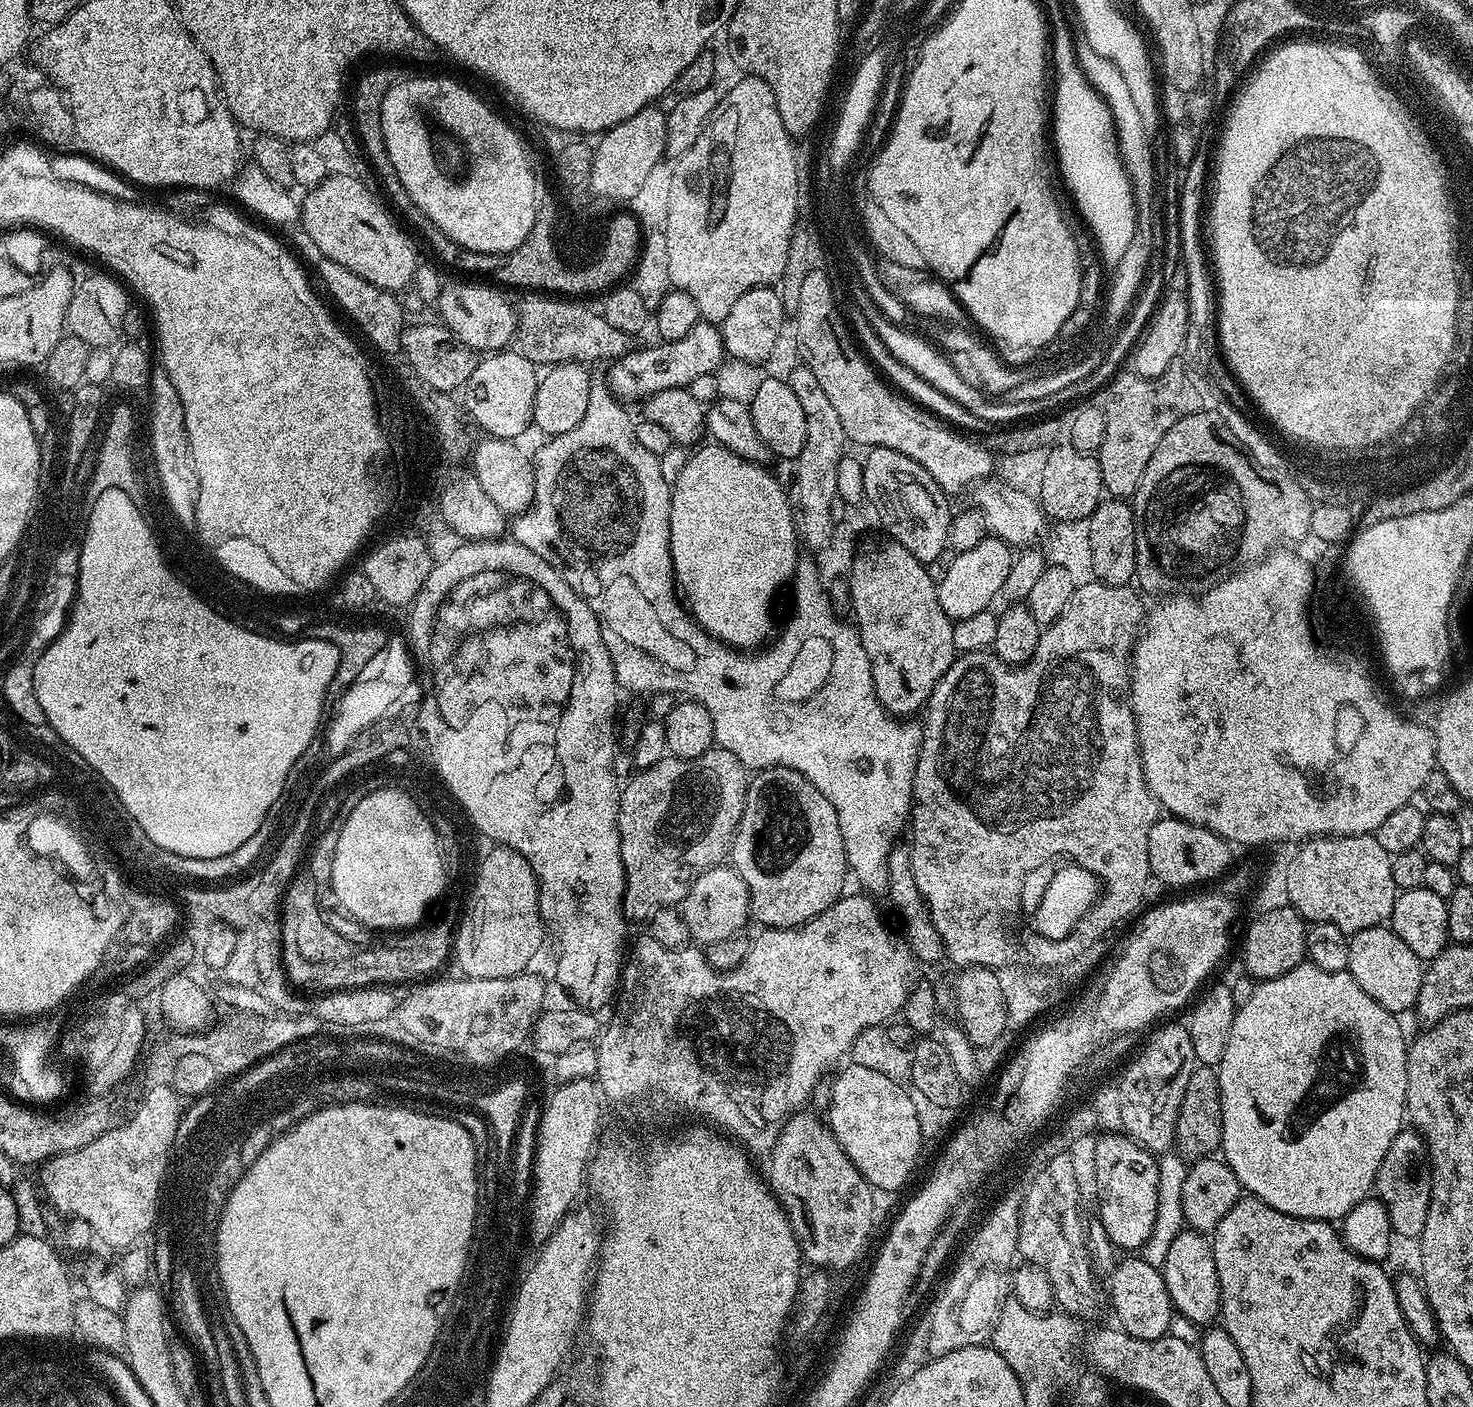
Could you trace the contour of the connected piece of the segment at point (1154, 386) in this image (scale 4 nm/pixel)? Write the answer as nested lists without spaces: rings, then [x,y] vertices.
[[[1174,363],[1161,376],[1154,378],[1142,378],[1132,370],[1127,370],[1128,372],[1124,370],[1111,377],[1112,385],[1105,390],[1104,400],[1102,399],[1106,418],[1106,435],[1102,438],[1102,446],[1098,453],[1104,491],[1109,497],[1131,498],[1135,496],[1138,482],[1142,474],[1146,474],[1146,466],[1150,463],[1154,450],[1158,450],[1158,442],[1162,442],[1166,430],[1170,430],[1174,422],[1201,411],[1200,392],[1192,385],[1190,376],[1182,364]]]

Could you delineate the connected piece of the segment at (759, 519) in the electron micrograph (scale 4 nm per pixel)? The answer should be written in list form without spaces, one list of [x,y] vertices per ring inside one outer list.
[[[708,442],[705,448],[697,447],[689,455],[682,474],[678,474],[678,482],[671,484],[672,501],[670,502],[670,554],[672,555],[672,569],[676,575],[676,587],[683,603],[686,605],[691,617],[714,640],[721,640],[729,648],[737,650],[756,650],[773,635],[772,632],[772,603],[780,592],[780,587],[787,585],[793,579],[798,555],[798,516],[794,511],[793,501],[784,493],[780,480],[772,472],[767,472],[763,463],[756,463],[740,457],[736,453],[723,448],[715,442]]]

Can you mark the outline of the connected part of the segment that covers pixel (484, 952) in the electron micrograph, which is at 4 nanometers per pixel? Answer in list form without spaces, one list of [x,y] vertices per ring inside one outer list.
[[[516,851],[493,852],[484,864],[482,887],[477,889],[464,925],[454,932],[454,964],[470,980],[510,978],[523,973],[546,941],[546,929],[540,919],[540,887],[536,875]]]

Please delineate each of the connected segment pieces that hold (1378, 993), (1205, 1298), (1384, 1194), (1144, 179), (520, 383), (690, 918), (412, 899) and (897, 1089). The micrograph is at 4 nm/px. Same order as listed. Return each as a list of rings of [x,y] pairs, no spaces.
[[[1391,927],[1367,928],[1351,933],[1348,948],[1346,971],[1358,986],[1362,986],[1362,990],[1366,990],[1366,994],[1370,994],[1370,998],[1374,998],[1374,1002],[1378,1002],[1378,1006],[1386,1006],[1386,1010],[1397,1014],[1403,1014],[1407,1008],[1408,1011],[1415,1009],[1418,990],[1422,990],[1425,965]]]
[[[1185,1230],[1174,1238],[1166,1262],[1162,1266],[1166,1290],[1172,1299],[1172,1307],[1190,1323],[1208,1326],[1220,1315],[1220,1283],[1214,1266],[1214,1254],[1209,1237],[1202,1232]]]
[[[1401,1130],[1390,1142],[1390,1150],[1386,1150],[1382,1166],[1378,1166],[1374,1192],[1386,1206],[1386,1214],[1390,1214],[1393,1233],[1397,1237],[1419,1238],[1426,1226],[1426,1214],[1430,1214],[1432,1197],[1432,1164],[1428,1161],[1428,1146],[1419,1132]]]
[[[1083,34],[1077,35],[1075,41],[1076,60],[1080,64],[1080,69],[1086,74],[1090,86],[1094,86],[1094,90],[1104,99],[1112,115],[1112,120],[1116,123],[1116,143],[1120,145],[1120,161],[1124,163],[1124,168],[1128,171],[1128,177],[1132,183],[1132,193],[1136,195],[1136,206],[1144,208],[1144,212],[1148,212],[1148,192],[1158,192],[1156,160],[1152,157],[1154,141],[1146,138],[1142,117],[1138,115],[1130,90],[1122,79],[1118,66],[1114,66],[1114,62],[1110,62],[1110,58],[1102,58],[1102,54],[1096,53],[1094,46],[1090,46],[1090,42],[1086,42]]]
[[[501,350],[485,355],[477,359],[476,369],[470,374],[462,395],[468,403],[468,412],[472,420],[489,437],[496,437],[511,442],[516,442],[527,428],[533,427],[532,411],[534,410],[534,394],[536,393],[536,382],[538,379],[537,365],[531,364],[518,350]]]
[[[717,866],[706,869],[692,883],[682,905],[682,915],[689,937],[697,945],[703,946],[710,942],[719,942],[721,938],[741,935],[745,931],[744,923],[749,923],[751,906],[746,882],[742,882],[735,868]]]
[[[380,786],[376,792],[366,794],[364,798],[352,810],[345,820],[345,824],[338,834],[337,848],[333,854],[333,871],[332,871],[332,889],[331,895],[340,899],[340,904],[357,920],[360,924],[365,924],[368,928],[388,928],[384,930],[407,930],[413,926],[419,925],[423,918],[423,912],[428,910],[427,902],[436,892],[440,891],[441,886],[441,869],[440,860],[437,859],[436,844],[433,844],[432,832],[429,832],[428,824],[421,819],[420,812],[413,808],[412,803],[404,796],[398,795],[395,786]]]
[[[853,1062],[848,1066],[836,1081],[831,1081],[832,1104],[826,1123],[873,1189],[896,1192],[911,1178],[920,1156],[922,1116],[916,1113],[917,1101],[903,1083],[881,1076],[878,1070]]]

